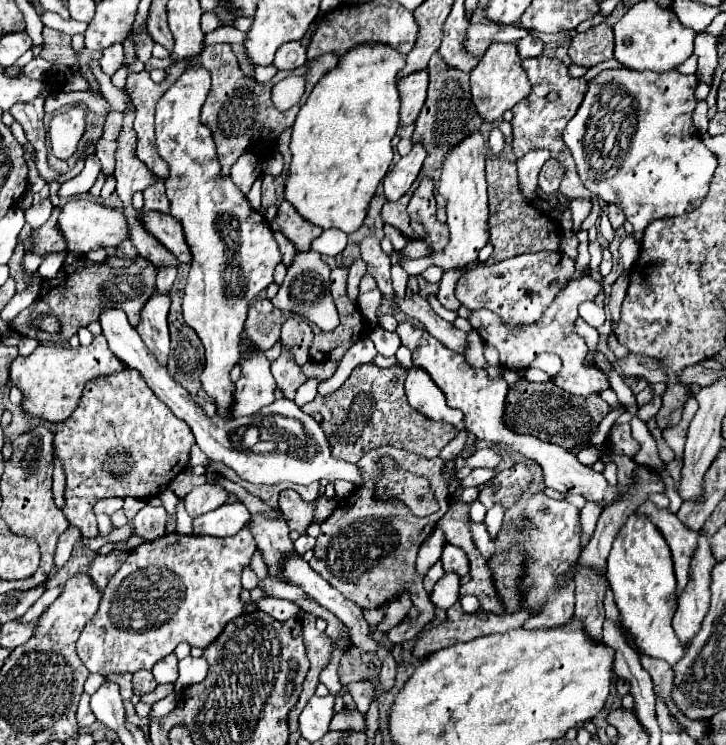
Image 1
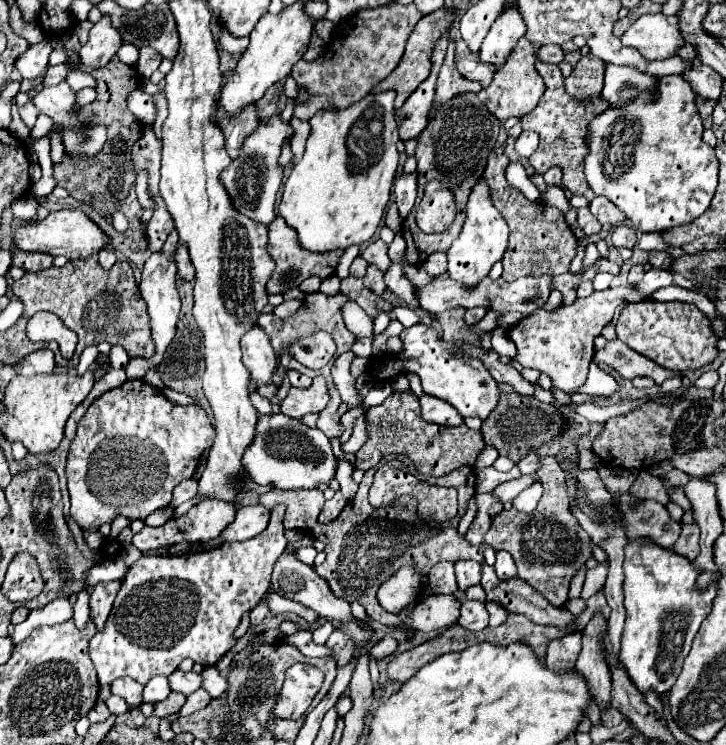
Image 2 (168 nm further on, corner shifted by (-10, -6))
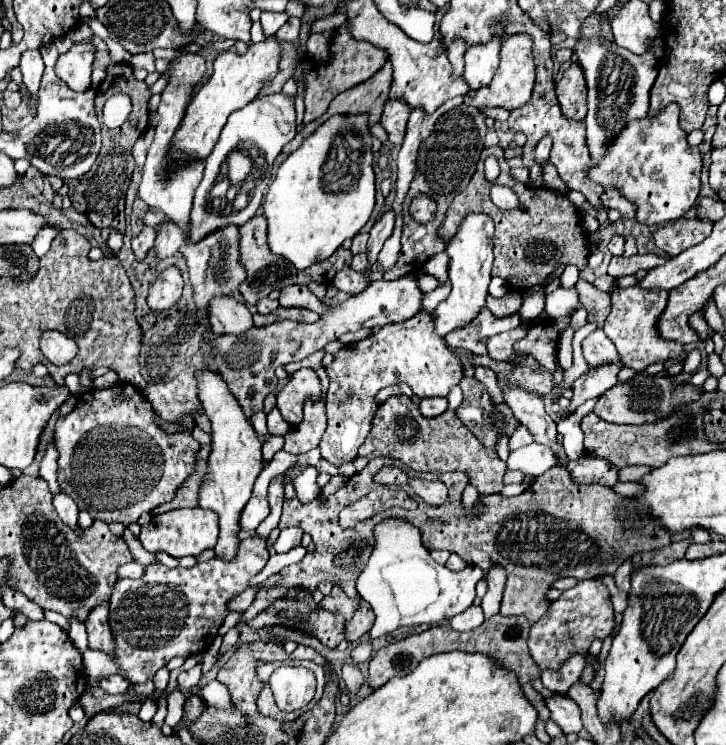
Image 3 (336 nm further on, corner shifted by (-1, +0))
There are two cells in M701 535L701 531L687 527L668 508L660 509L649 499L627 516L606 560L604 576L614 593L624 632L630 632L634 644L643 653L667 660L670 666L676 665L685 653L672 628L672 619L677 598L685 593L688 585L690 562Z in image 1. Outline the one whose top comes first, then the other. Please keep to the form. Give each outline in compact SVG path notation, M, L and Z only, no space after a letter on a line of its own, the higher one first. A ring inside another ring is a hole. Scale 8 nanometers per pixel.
M650 499L640 505L637 510L639 513L647 515L654 526L658 527L658 530L664 534L664 539L666 539L671 551L671 560L677 581L675 596L680 598L682 593L685 593L686 585L688 585L690 562L697 551L698 538L701 537L702 533L687 527L668 508L656 507Z
M638 510L631 512L614 538L606 564L604 576L608 578L614 593L624 632L630 632L634 644L646 655L667 660L670 666L676 665L685 650L672 628L672 619L677 609L677 581L664 534L647 515Z

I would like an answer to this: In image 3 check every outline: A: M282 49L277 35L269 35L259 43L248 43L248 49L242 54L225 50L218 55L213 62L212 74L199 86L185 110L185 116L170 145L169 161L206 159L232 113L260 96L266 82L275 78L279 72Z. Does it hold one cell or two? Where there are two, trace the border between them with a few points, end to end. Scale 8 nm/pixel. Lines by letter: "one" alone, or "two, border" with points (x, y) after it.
A: one

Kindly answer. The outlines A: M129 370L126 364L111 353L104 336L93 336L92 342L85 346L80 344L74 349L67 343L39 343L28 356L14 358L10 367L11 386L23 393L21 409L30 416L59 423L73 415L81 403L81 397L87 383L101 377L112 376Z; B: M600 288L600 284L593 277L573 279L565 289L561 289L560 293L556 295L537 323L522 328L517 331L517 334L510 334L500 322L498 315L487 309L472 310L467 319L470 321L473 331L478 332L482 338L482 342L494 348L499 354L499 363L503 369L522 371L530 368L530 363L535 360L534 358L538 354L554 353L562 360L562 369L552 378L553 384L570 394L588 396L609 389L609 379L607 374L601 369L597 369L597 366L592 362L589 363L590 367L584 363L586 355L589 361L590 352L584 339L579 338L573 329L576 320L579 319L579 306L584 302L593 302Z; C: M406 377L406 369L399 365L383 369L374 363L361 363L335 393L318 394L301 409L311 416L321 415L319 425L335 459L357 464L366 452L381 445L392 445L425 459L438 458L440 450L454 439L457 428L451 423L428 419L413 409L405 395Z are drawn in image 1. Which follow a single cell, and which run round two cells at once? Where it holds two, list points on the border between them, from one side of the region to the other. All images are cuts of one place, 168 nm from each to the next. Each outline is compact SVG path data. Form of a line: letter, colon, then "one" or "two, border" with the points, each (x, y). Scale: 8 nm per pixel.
A: one
B: one
C: one

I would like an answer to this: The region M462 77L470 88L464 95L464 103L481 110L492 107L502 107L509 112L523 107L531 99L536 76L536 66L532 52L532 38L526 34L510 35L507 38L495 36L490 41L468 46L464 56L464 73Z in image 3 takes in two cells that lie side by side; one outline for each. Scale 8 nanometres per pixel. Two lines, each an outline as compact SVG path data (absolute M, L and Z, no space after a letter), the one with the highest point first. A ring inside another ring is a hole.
M526 34L510 35L504 38L500 52L500 65L491 83L480 89L469 90L464 95L464 103L481 110L502 107L509 112L523 107L531 99L536 76L536 66L532 52L532 38Z
M495 36L490 41L468 46L464 56L464 73L470 90L486 87L500 65L500 52L504 37Z

